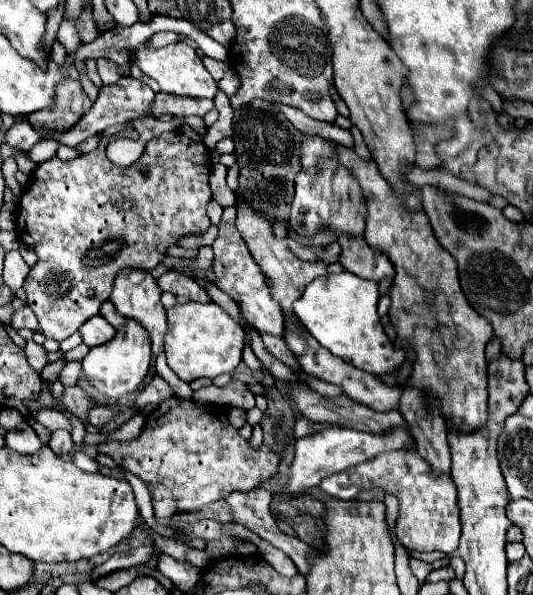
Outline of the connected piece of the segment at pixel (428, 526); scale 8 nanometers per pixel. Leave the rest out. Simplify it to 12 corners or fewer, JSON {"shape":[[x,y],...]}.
{"shape":[[382,452],[324,478],[356,500],[372,488],[400,502],[396,536],[416,552],[458,548],[450,476],[418,452]]}

